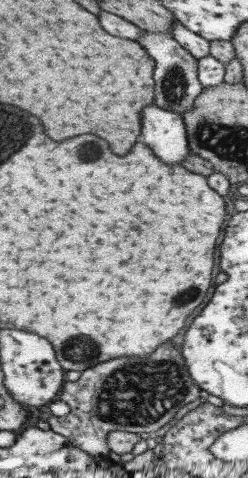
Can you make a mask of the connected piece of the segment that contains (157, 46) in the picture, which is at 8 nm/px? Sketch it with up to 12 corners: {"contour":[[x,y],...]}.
{"contour":[[143,31],[156,104],[183,116],[204,90],[197,58],[172,35]]}

